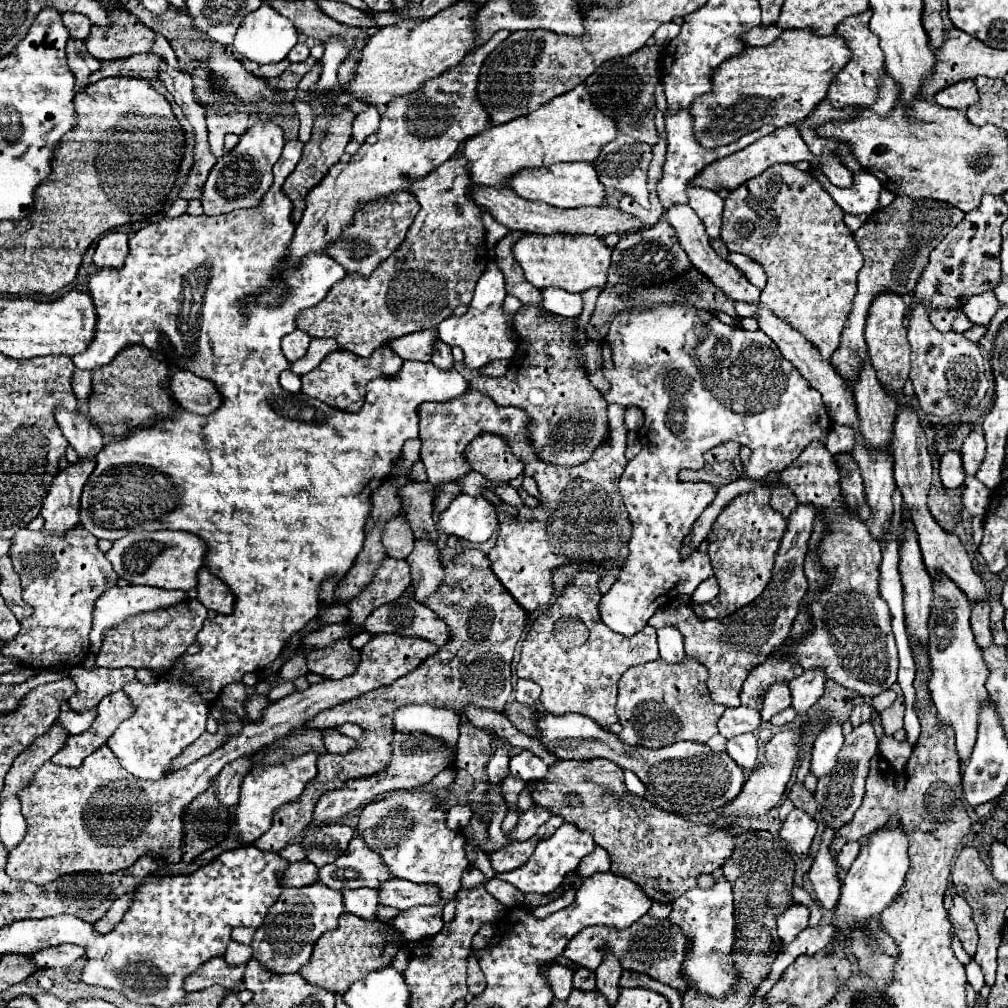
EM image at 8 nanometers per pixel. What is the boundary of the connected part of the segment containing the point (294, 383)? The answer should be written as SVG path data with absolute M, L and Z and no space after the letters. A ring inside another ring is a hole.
M287 369L287 371L281 373L279 383L281 383L287 391L291 391L291 393L299 393L299 389L301 389L301 377L295 375L291 369Z

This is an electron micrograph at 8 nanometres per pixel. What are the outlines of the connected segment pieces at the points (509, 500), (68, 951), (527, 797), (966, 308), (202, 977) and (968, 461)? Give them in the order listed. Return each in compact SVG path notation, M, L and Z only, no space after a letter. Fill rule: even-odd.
M497 485L497 487L493 487L493 491L495 491L507 505L513 505L513 507L517 507L517 509L525 507L521 495L519 495L517 489L513 489L511 485Z
M62 944L57 947L47 947L45 951L37 951L37 955L27 955L27 957L33 959L41 969L45 969L45 967L69 967L83 953L85 949L81 946Z
M535 781L533 783L527 783L527 787L521 791L521 795L519 795L519 809L523 809L523 811L529 811L535 803L533 803L533 789L535 789Z
M985 291L981 295L971 297L965 305L963 305L963 313L975 323L975 325L983 325L987 327L989 321L993 319L993 315L999 309L999 301L991 295L991 291Z
M213 957L209 959L209 963L203 963L189 979L185 979L185 989L201 991L211 985L239 989L237 985L243 985L243 975L245 975L245 965L229 967L223 957Z
M973 431L961 449L961 459L963 459L963 469L965 475L975 475L977 469L981 467L983 459L985 459L985 439L981 433Z

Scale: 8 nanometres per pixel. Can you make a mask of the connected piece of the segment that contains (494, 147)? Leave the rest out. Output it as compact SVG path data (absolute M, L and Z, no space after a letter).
M577 85L573 91L551 99L525 117L495 125L489 131L467 139L459 153L467 159L473 185L503 187L509 185L511 175L517 175L523 169L551 167L561 161L595 161L599 149L615 137L615 121L591 103L585 85Z

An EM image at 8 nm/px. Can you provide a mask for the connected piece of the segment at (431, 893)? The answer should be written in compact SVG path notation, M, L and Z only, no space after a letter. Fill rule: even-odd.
M391 879L379 887L379 903L403 911L415 905L433 905L433 903L441 903L441 889L429 883Z

